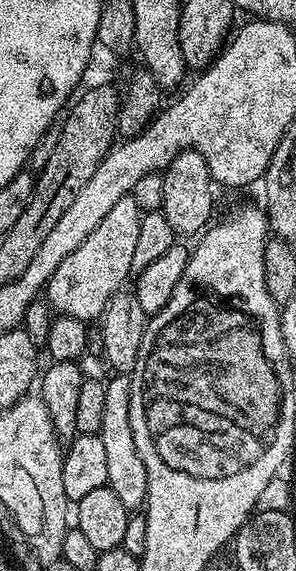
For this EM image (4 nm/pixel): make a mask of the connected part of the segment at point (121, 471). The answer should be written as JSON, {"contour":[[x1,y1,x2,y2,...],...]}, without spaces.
{"contour":[[116,373,112,377,113,379,107,380,106,383,106,405,104,405,102,429,99,433,106,452,106,477,108,478,106,486,118,496,118,501,122,501,122,505,126,505,128,512,136,513,147,504,148,486,146,485,146,465,142,465,142,457,138,457,138,445,134,445,134,429,130,429,130,385,132,380,124,373]]}

